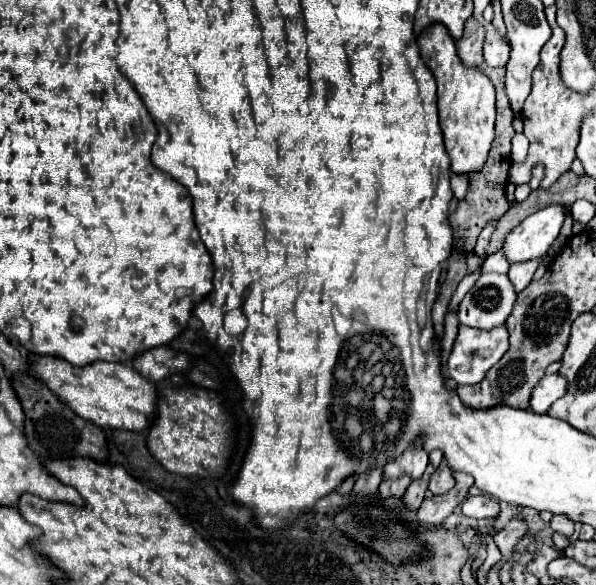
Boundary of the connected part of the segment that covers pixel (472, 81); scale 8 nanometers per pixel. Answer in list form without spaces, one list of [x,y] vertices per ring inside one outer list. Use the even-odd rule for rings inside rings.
[[[430,26],[426,32],[418,36],[418,48],[420,56],[430,68],[436,86],[438,86],[438,116],[440,116],[440,128],[444,134],[446,152],[452,160],[452,172],[454,174],[472,174],[480,172],[486,164],[490,144],[494,140],[494,86],[480,70],[466,68],[458,54],[454,40],[450,38],[448,30],[444,26]]]

